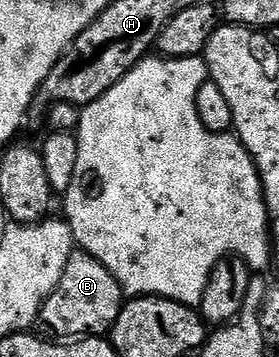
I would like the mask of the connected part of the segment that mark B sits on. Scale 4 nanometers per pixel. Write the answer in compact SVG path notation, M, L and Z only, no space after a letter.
M74 250L67 262L67 270L63 270L63 278L59 278L59 286L55 286L55 290L46 298L39 320L57 338L104 337L112 333L122 303L123 293L119 282L115 282L115 274L111 274L103 262L91 258L91 254L84 250Z

